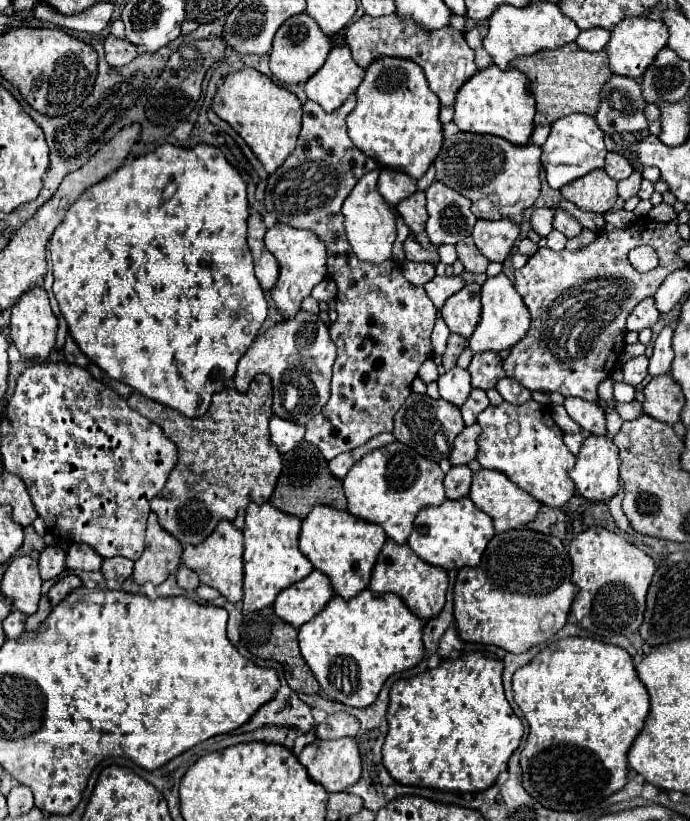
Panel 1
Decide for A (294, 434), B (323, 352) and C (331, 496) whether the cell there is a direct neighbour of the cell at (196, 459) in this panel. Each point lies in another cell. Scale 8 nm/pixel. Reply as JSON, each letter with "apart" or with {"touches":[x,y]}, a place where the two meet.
{"A":{"touches":[270,438]},"B":{"touches":[271,386]},"C":{"touches":[277,477]}}

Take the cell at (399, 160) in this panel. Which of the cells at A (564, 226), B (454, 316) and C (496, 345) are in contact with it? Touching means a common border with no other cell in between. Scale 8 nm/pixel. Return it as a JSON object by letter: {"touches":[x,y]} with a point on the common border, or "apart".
{"A":"apart","B":"apart","C":"apart"}

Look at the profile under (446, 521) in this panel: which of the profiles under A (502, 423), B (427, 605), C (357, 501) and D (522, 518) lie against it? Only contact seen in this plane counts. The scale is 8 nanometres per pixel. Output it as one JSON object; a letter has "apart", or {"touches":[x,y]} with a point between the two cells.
{"A":"apart","B":{"touches":[423,559]},"C":{"touches":[417,514]},"D":{"touches":[482,511]}}

